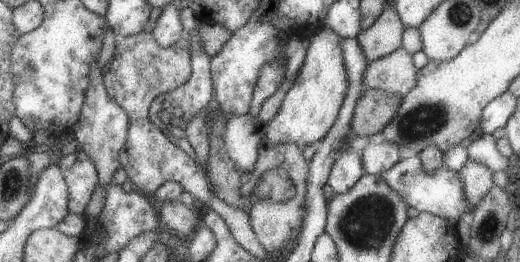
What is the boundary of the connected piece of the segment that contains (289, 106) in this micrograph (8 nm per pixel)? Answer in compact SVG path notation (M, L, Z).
M322 26L307 36L307 41L308 47L293 85L287 90L273 118L261 127L269 144L291 142L302 149L306 145L315 146L331 128L345 98L347 73L342 59L340 36L328 26Z

